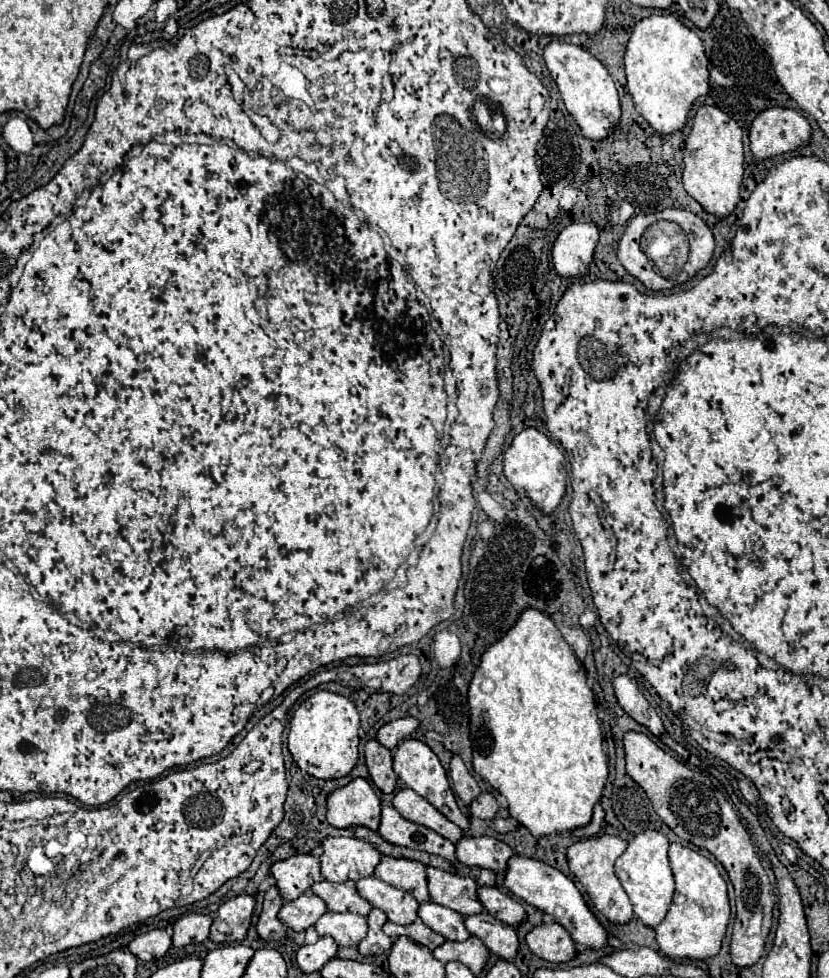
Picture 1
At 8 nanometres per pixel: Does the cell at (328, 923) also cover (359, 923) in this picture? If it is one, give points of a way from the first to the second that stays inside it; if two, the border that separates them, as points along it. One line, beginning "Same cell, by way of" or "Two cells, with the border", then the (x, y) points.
Same cell, by way of (344, 919)

